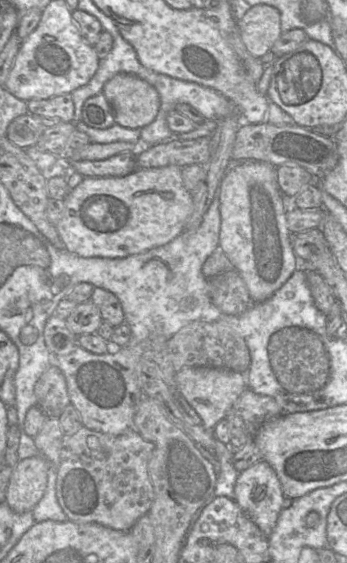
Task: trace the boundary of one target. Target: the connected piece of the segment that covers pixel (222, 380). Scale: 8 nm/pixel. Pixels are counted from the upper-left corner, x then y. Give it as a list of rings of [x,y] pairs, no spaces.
[[[192,367],[176,372],[175,385],[183,398],[202,420],[202,425],[212,429],[226,416],[246,386],[245,374],[211,367]]]

